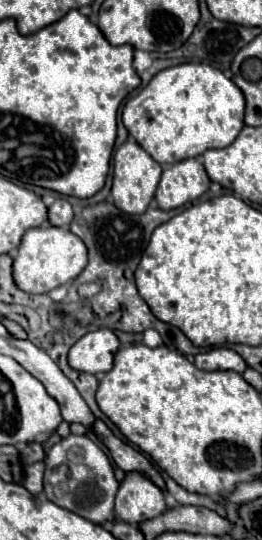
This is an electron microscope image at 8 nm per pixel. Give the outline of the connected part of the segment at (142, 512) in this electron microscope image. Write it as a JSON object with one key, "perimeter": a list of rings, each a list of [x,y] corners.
{"perimeter":[[[131,472],[115,496],[115,514],[125,524],[143,524],[165,512],[165,494],[145,476]]]}

